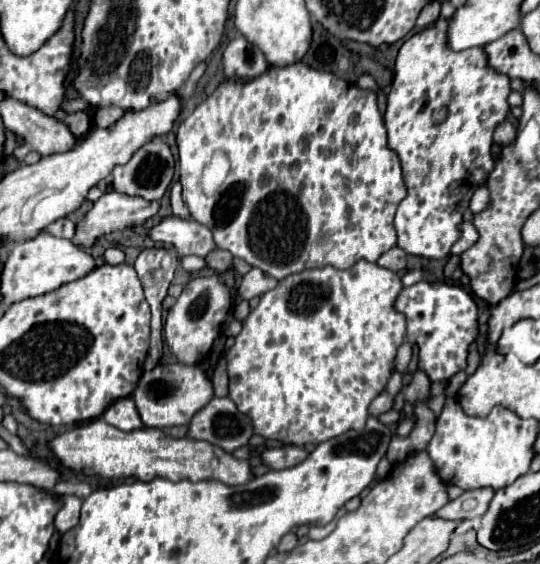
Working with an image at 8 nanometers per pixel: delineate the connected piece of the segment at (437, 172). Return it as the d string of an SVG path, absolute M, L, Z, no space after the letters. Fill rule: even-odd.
M438 18L434 26L410 36L398 50L394 82L388 94L388 108L384 124L388 130L390 148L402 162L402 176L406 182L406 198L398 204L394 228L398 232L398 246L416 256L442 260L448 258L452 244L460 238L462 214L474 194L474 186L468 180L468 170L476 168L476 188L484 186L492 172L492 134L510 112L508 94L510 78L488 66L488 54L484 48L472 48L464 52L448 50L448 22L450 18ZM448 106L450 116L442 124L432 122L432 110Z

